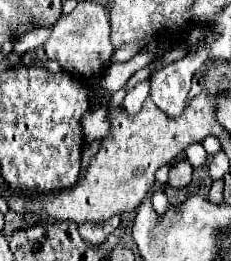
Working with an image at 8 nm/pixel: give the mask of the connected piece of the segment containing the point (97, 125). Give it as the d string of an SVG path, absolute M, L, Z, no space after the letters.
M99 108L99 110L87 112L87 114L81 118L81 128L83 128L83 134L85 134L85 140L87 140L87 142L105 138L107 132L109 132L109 128L111 128L109 118L107 118L107 110Z

